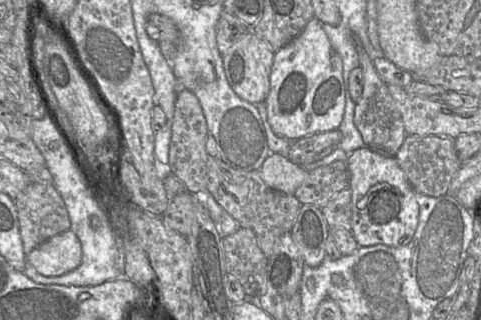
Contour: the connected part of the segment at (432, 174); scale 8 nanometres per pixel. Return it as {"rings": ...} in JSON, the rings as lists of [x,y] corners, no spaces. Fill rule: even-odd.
{"rings":[[[407,135],[395,159],[415,193],[440,197],[448,193],[449,186],[461,167],[454,139],[446,136]]]}

